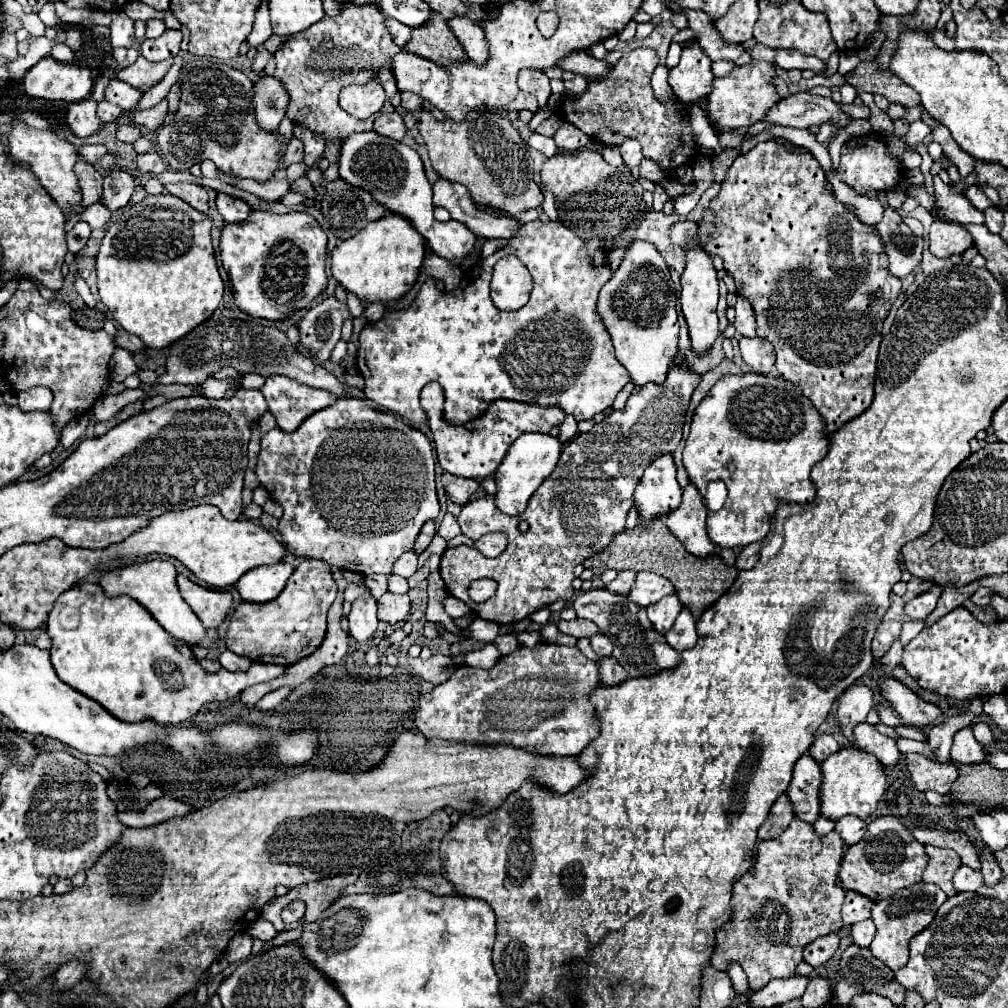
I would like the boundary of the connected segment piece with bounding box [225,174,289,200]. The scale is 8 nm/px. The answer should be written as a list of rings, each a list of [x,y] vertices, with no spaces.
[[[225,174],[225,180],[229,184],[235,184],[259,198],[265,198],[265,200],[279,200],[289,188],[287,180],[273,180],[273,178],[267,182],[257,182],[257,180],[247,180],[247,178],[237,178],[231,174]]]

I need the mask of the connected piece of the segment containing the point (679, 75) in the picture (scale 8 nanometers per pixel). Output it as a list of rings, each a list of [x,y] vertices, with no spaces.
[[[697,42],[683,46],[681,62],[669,72],[669,84],[675,96],[683,100],[683,104],[691,104],[699,98],[705,98],[711,92],[711,58]]]

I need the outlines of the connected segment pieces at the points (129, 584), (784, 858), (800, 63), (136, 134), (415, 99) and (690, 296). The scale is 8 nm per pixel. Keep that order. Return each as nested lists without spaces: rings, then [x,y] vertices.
[[[151,560],[151,562],[143,562],[143,564],[135,564],[135,566],[125,566],[125,568],[117,568],[109,574],[105,574],[99,584],[103,586],[107,596],[119,596],[119,594],[127,594],[131,598],[135,598],[137,602],[141,602],[151,614],[153,618],[177,640],[185,642],[189,648],[195,648],[205,636],[207,630],[201,624],[201,620],[197,620],[197,614],[185,604],[183,596],[179,594],[177,588],[177,570],[171,562],[163,562],[163,560]]]
[[[793,818],[789,828],[773,840],[761,840],[757,844],[757,856],[753,868],[733,886],[731,908],[733,916],[725,928],[717,928],[717,948],[711,958],[717,970],[725,970],[727,962],[735,960],[743,966],[751,990],[761,990],[773,978],[789,978],[795,974],[795,966],[803,960],[803,950],[819,936],[837,932],[843,928],[841,904],[845,898],[843,888],[837,882],[839,864],[845,854],[845,842],[837,832],[817,836],[813,824]]]
[[[779,50],[777,52],[777,66],[789,70],[789,68],[799,68],[799,70],[813,70],[815,74],[825,74],[827,64],[813,58],[813,56],[805,56],[801,52],[795,50]]]
[[[123,124],[123,126],[119,126],[117,128],[117,138],[121,140],[121,142],[135,142],[137,138],[141,138],[143,136],[143,130],[141,130],[141,126],[137,126],[137,124]]]
[[[401,92],[401,106],[405,112],[419,112],[423,106],[423,100],[413,92]]]
[[[699,230],[695,234],[687,232],[683,250],[687,256],[687,266],[681,276],[681,286],[683,286],[681,310],[683,310],[687,326],[689,326],[693,350],[705,352],[711,348],[711,344],[719,336],[719,322],[717,322],[717,312],[715,312],[717,298],[719,298],[719,278],[717,278],[717,270],[713,266],[713,256],[709,252],[705,252],[705,242],[701,242],[701,238],[699,238]]]

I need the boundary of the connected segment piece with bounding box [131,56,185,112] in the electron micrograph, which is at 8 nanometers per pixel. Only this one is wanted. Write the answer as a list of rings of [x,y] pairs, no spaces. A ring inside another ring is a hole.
[[[177,56],[177,58],[175,58],[175,64],[173,64],[173,68],[167,72],[167,76],[165,76],[159,84],[155,84],[155,86],[151,86],[147,92],[143,92],[141,104],[139,104],[137,108],[133,108],[131,112],[135,112],[135,110],[145,110],[145,108],[151,108],[151,106],[157,106],[157,104],[167,96],[169,88],[177,82],[179,70],[181,70],[183,64],[185,64],[185,60],[183,60],[181,56]]]

